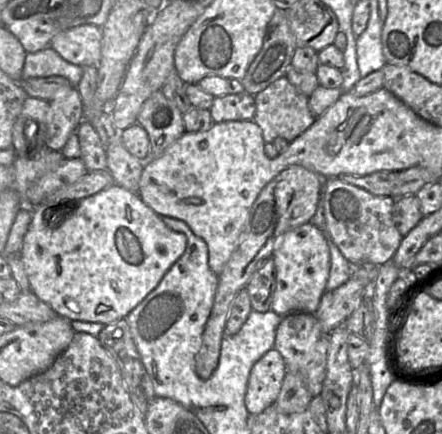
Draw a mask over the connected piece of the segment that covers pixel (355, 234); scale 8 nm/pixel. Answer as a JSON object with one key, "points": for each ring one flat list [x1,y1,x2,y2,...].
{"points":[[340,178,324,179,324,216,333,242,352,265,380,266,392,259,403,239,393,222,396,198,378,196]]}

